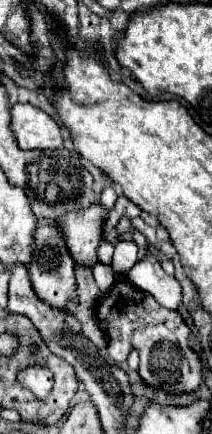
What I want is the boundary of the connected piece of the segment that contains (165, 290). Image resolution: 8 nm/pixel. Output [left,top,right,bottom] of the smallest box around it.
[128,256,182,312]

